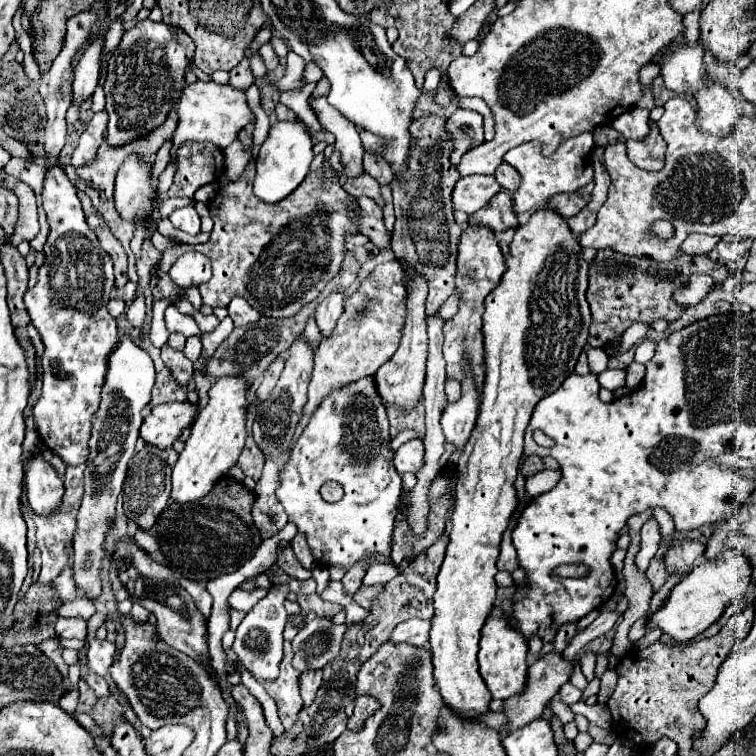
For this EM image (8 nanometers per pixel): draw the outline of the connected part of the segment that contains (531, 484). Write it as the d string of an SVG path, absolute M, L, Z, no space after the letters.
M541 470L539 474L527 478L525 482L525 490L529 496L539 496L543 492L549 492L561 478L561 472L559 470Z

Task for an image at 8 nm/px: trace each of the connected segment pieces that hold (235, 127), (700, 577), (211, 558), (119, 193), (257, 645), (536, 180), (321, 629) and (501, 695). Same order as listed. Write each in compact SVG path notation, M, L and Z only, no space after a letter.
M193 82L185 84L177 102L177 114L179 114L179 124L173 134L173 150L171 156L177 163L177 148L187 142L187 140L207 140L213 142L219 148L227 148L239 134L241 128L245 128L249 122L253 122L253 112L247 106L245 94L233 86L219 86L215 82Z
M727 550L715 562L701 562L691 574L683 576L681 582L671 590L669 598L659 606L649 618L647 628L659 628L661 632L669 634L675 642L685 644L691 642L697 634L709 628L725 610L725 606L735 600L743 598L751 586L753 570L745 556L739 556L737 550Z
M231 476L221 478L209 490L209 494L197 502L171 502L155 524L163 562L177 576L199 582L209 582L217 576L235 572L255 556L257 548L263 542L261 532L251 518L253 502L255 494Z
M129 154L117 172L115 208L123 220L135 224L151 220L157 214L159 198L153 168L139 154Z
M287 586L281 588L273 588L267 592L265 598L261 598L245 616L245 620L239 624L237 628L237 638L233 644L233 650L239 658L239 664L243 668L247 668L249 672L253 672L255 678L261 680L271 680L279 676L279 662L283 658L283 630L285 630L285 622L287 622L287 612L283 608L285 602L285 594L287 594Z
M583 132L583 134L563 142L563 146L559 146L559 150L549 158L545 158L541 154L541 144L533 142L533 140L511 148L503 156L503 160L509 162L513 168L517 168L517 172L521 174L521 184L519 184L517 192L513 194L513 210L517 214L531 212L537 206L541 206L547 198L551 198L553 194L575 192L575 190L583 188L585 184L589 184L593 180L593 166L591 166L593 148L595 148L593 132Z
M329 616L309 620L293 638L293 666L299 674L307 670L323 670L339 658L347 624L335 624Z
M489 616L485 620L485 626L481 630L481 642L479 642L479 672L497 700L505 700L509 696L523 694L527 688L527 654L529 654L529 644L527 638L515 630L513 620L503 616Z

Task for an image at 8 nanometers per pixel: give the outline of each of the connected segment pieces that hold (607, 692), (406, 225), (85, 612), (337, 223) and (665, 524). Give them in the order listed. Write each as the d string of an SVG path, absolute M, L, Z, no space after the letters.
M607 670L603 676L601 676L601 688L599 688L599 694L597 694L597 700L599 702L607 702L615 690L615 684L617 684L617 672L615 670Z
M425 116L413 120L411 124L411 162L407 170L405 184L391 184L393 204L395 204L395 230L391 240L391 250L397 258L407 258L411 270L419 270L427 278L427 314L439 312L439 306L455 290L455 258L457 242L461 236L461 226L455 224L451 190L459 180L457 168L449 162L451 142L445 130L445 118Z
M76 598L71 602L64 603L58 614L62 617L81 617L88 620L95 612L95 606L93 601L85 598Z
M255 158L247 164L239 180L219 182L217 198L215 202L209 204L211 218L215 222L209 242L197 244L197 246L181 244L181 246L173 246L165 250L161 256L161 270L159 270L161 280L157 288L153 288L153 298L173 298L175 300L181 294L181 290L175 284L171 284L169 268L181 254L189 250L197 250L211 258L213 278L205 282L203 286L199 286L203 302L211 308L227 306L235 296L241 296L247 302L251 302L251 306L255 306L255 310L259 310L261 314L273 316L273 318L285 318L285 316L297 314L307 302L315 300L323 292L323 288L335 278L345 258L345 252L347 252L345 238L347 234L357 234L359 222L361 222L361 214L359 214L359 206L355 204L355 198L341 188L337 176L325 178L323 168L309 172L307 178L303 180L303 186L299 186L297 196L283 198L283 202L279 204L267 204L259 200L253 194L253 178L255 178Z
M655 510L653 518L659 522L659 532L663 538L673 538L675 526L673 526L673 518L665 512L665 510Z

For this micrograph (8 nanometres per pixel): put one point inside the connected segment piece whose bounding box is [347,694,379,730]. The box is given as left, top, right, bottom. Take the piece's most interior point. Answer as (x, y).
(365, 705)

